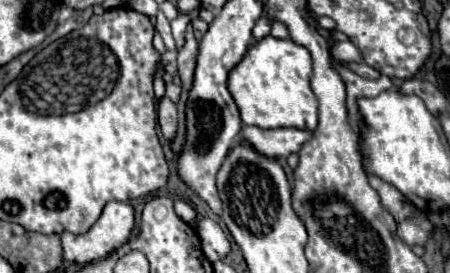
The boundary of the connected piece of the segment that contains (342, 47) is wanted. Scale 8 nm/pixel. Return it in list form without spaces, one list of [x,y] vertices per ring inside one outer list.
[[[335,41],[329,51],[337,61],[363,61],[359,57],[359,49],[355,49],[351,41]]]

